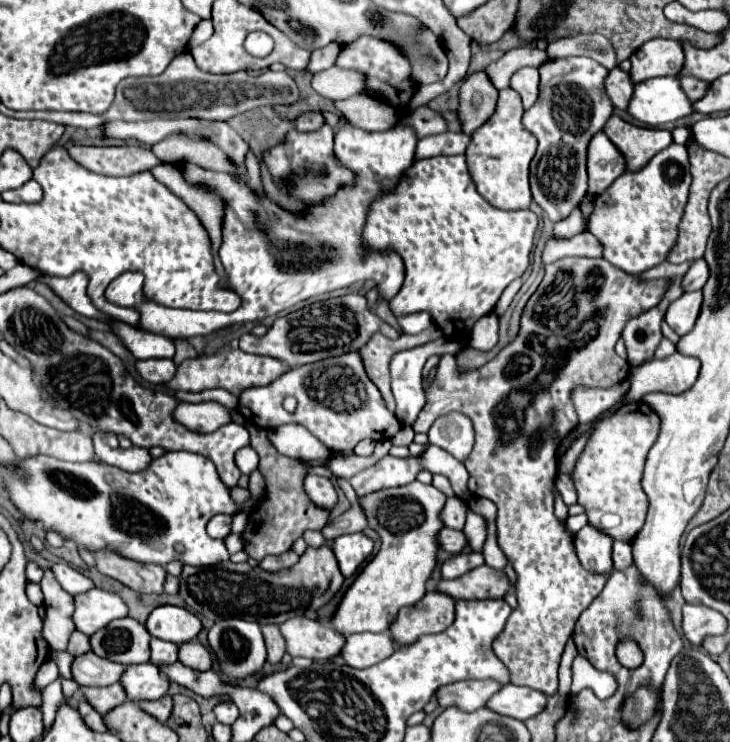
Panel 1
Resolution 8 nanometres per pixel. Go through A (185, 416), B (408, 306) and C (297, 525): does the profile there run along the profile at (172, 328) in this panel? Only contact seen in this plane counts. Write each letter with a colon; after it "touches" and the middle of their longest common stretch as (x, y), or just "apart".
A: apart
B: touches (387, 249)
C: apart

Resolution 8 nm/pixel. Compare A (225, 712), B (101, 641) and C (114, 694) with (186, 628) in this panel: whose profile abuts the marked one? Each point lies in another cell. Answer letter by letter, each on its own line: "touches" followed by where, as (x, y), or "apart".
A: apart
B: touches (148, 630)
C: apart

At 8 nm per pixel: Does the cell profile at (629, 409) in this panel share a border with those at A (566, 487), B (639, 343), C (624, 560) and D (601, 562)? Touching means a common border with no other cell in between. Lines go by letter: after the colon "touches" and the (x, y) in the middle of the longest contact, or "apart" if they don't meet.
A: touches (573, 486)
B: apart
C: touches (621, 540)
D: touches (601, 531)

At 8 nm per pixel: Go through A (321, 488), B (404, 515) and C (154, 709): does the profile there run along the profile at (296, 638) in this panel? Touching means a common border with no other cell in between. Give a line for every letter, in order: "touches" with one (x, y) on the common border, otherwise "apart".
A: apart
B: touches (337, 631)
C: apart

